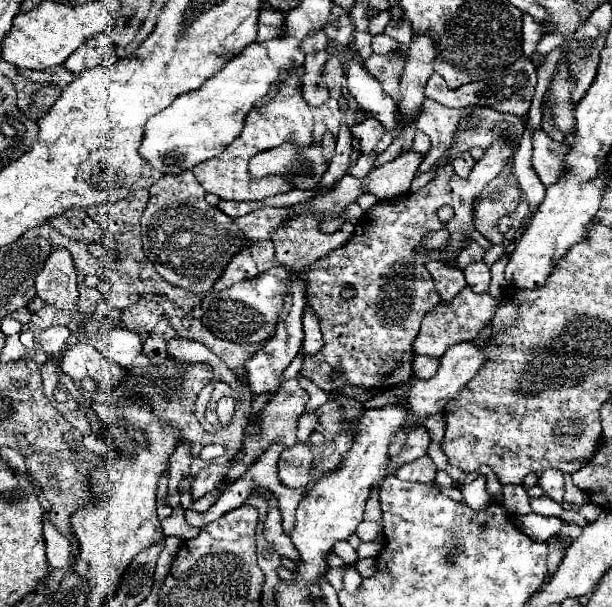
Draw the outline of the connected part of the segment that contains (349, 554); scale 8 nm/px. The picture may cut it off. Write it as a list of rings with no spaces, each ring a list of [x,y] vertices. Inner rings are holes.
[[[337,543],[337,547],[335,547],[335,555],[339,555],[347,565],[355,565],[355,563],[359,561],[357,551],[355,551],[349,543]]]

